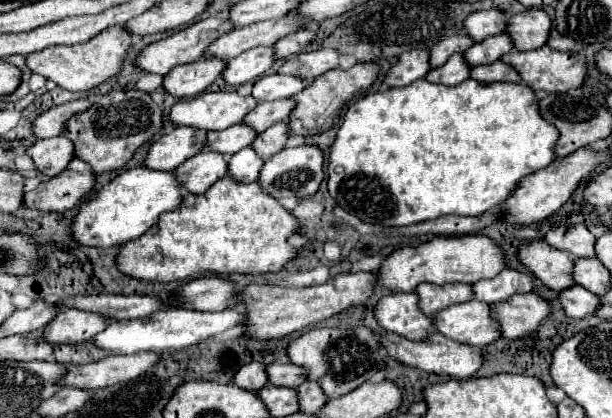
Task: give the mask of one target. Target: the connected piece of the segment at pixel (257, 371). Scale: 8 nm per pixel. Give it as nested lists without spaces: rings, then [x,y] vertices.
[[[259,362],[245,364],[233,376],[233,384],[237,384],[243,390],[251,390],[251,392],[261,390],[267,384],[267,380],[265,380],[265,366],[259,364]]]

